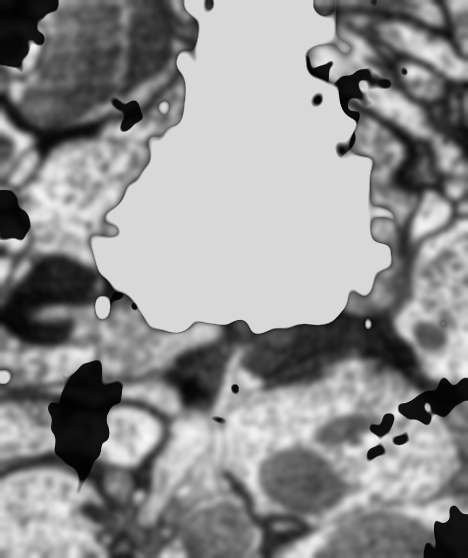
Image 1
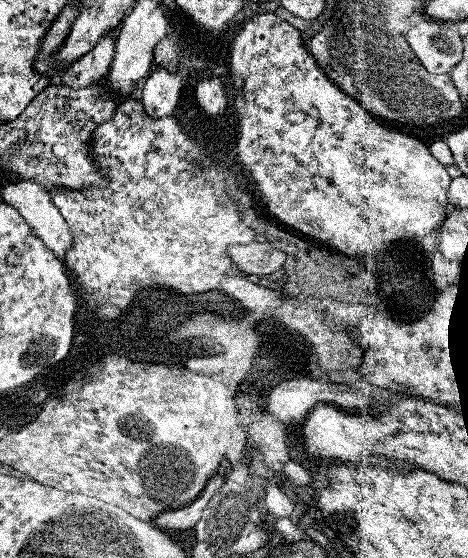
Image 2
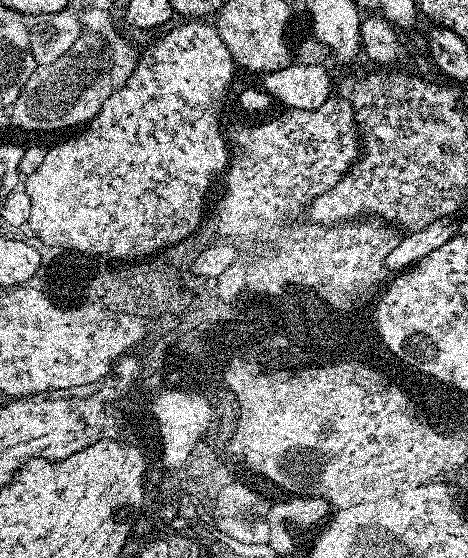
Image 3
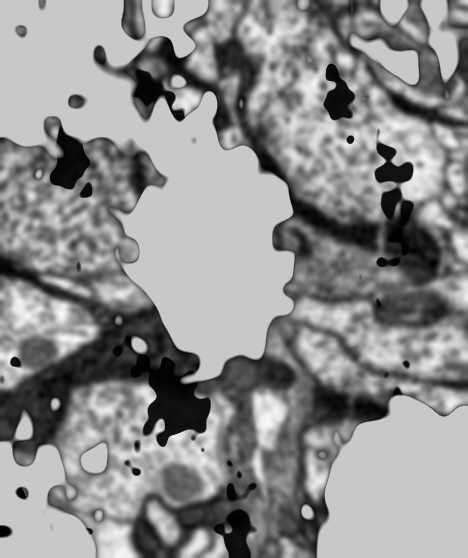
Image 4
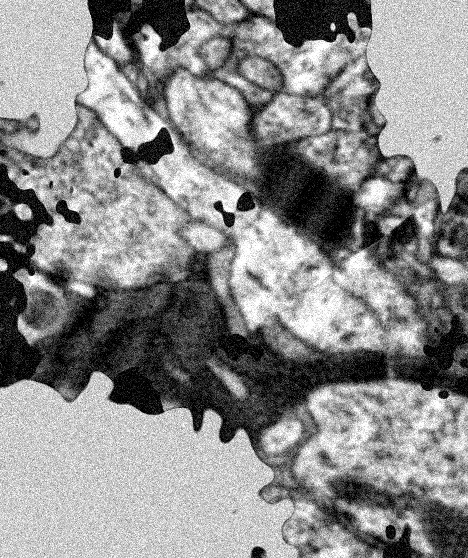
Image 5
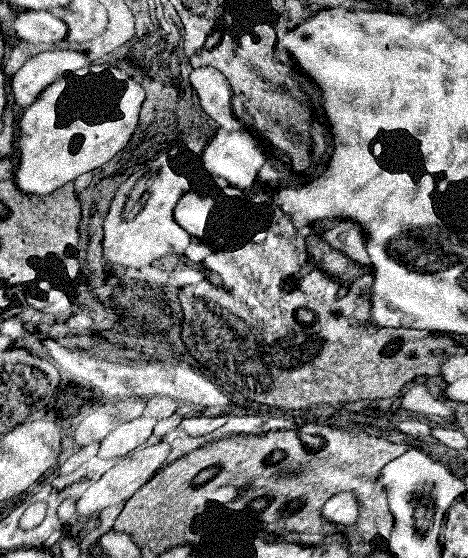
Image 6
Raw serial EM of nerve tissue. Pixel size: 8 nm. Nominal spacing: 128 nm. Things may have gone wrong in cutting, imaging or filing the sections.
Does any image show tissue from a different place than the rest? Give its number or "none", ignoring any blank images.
6

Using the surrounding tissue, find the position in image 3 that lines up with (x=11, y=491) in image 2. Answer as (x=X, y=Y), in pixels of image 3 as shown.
(x=442, y=496)

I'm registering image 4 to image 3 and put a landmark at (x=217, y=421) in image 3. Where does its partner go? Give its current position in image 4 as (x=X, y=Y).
(x=248, y=458)

